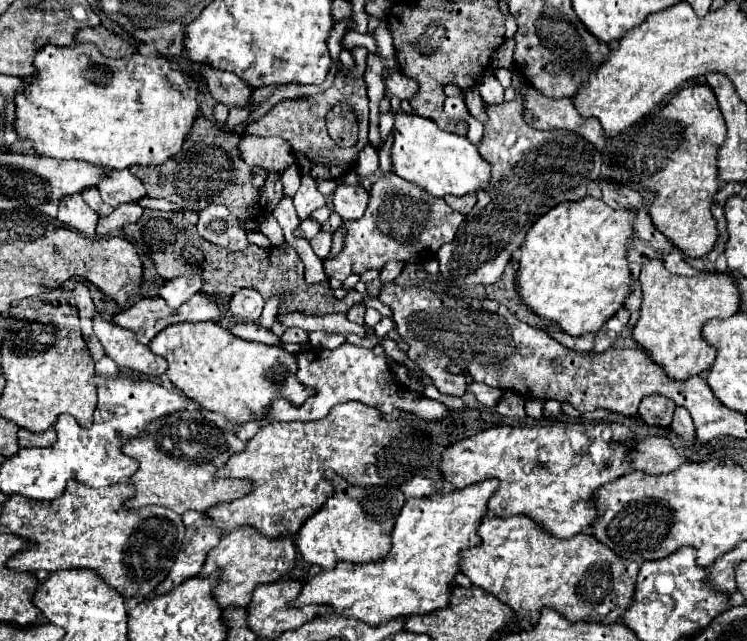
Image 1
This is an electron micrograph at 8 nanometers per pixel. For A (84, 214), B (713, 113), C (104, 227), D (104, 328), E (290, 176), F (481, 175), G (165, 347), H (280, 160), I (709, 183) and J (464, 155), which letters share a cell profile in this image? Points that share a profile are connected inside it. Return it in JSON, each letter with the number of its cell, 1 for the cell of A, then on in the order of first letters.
{"A":1,"B":2,"C":3,"D":4,"E":5,"F":6,"G":7,"H":8,"I":2,"J":6}

